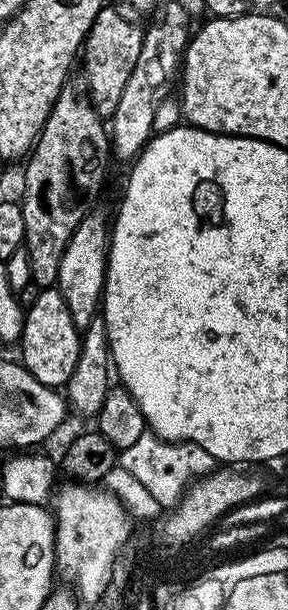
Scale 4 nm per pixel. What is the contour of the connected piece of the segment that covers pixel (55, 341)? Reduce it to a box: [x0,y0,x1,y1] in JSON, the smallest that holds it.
[19,287,82,389]

